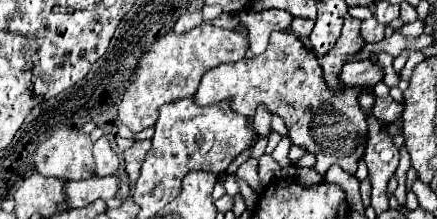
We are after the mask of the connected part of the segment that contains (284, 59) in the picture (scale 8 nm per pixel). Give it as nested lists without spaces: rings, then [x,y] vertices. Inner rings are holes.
[[[277,31],[271,35],[265,53],[237,63],[217,65],[203,75],[195,103],[211,105],[231,99],[231,107],[245,117],[253,117],[257,107],[265,105],[271,115],[279,115],[285,121],[291,143],[315,155],[317,173],[325,175],[331,165],[339,165],[349,175],[355,175],[367,145],[367,113],[357,101],[361,91],[369,91],[369,87],[327,87],[315,53],[305,47],[297,35]]]

